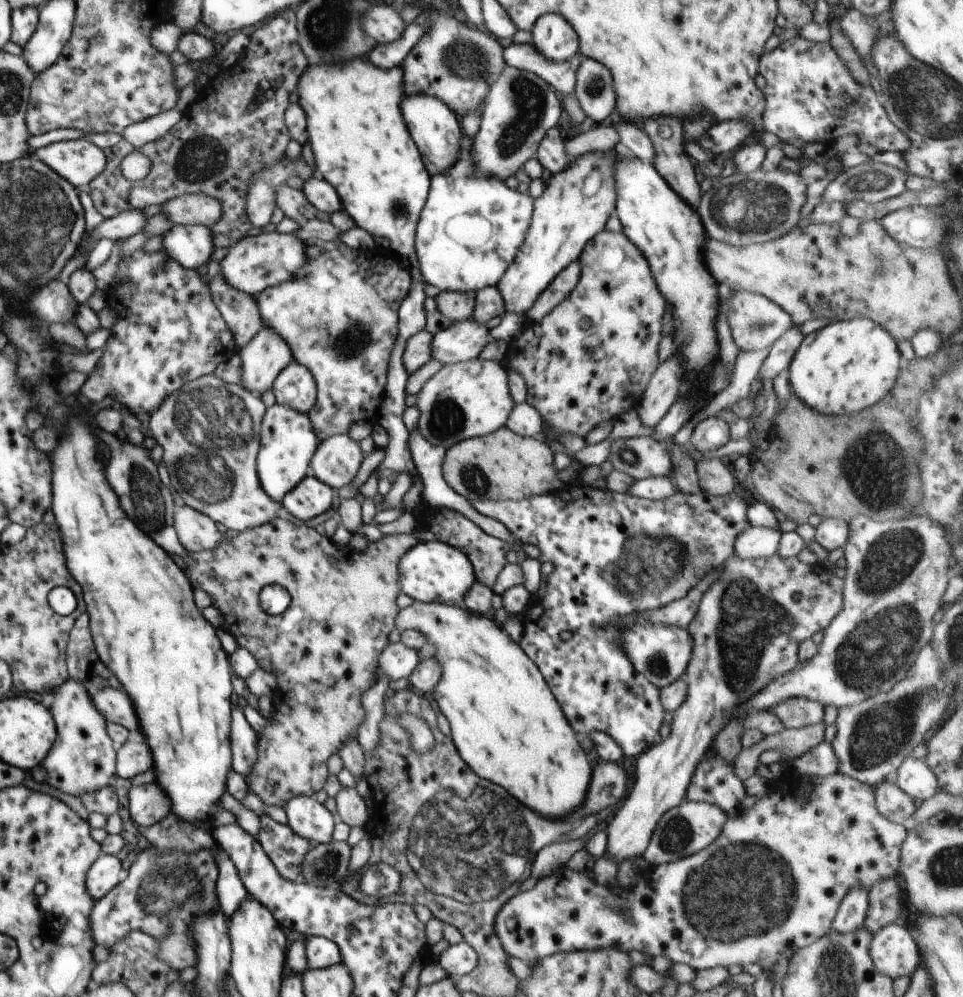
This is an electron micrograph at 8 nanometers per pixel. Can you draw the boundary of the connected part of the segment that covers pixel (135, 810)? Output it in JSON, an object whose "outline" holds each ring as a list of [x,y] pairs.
{"outline":[[[154,783],[132,786],[128,791],[128,804],[131,820],[139,825],[140,829],[160,822],[172,810],[170,798]]]}

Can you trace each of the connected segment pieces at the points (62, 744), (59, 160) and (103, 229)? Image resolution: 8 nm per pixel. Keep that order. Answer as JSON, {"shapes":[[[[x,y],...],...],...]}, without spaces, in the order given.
{"shapes":[[[[69,679],[57,687],[48,698],[57,730],[57,738],[40,768],[47,773],[47,784],[65,794],[82,798],[84,792],[94,792],[108,785],[116,773],[116,750],[106,734],[106,718],[92,704],[88,690],[80,680]]],[[[84,138],[38,148],[34,155],[77,190],[87,188],[107,164],[104,152]]],[[[134,209],[122,212],[115,218],[105,219],[94,228],[94,230],[87,229],[85,234],[78,242],[78,250],[75,256],[85,254],[93,243],[102,239],[110,239],[114,242],[124,240],[132,235],[142,231],[146,226],[148,219],[144,216],[142,209]]]]}

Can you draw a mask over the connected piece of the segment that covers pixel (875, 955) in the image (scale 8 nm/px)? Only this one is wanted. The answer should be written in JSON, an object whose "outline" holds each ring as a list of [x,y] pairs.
{"outline":[[[901,921],[890,924],[873,934],[869,954],[878,972],[890,976],[892,981],[902,976],[911,976],[921,963],[915,935]]]}

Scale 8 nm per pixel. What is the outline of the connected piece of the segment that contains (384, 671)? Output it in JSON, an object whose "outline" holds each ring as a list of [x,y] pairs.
{"outline":[[[401,642],[389,643],[378,656],[376,680],[379,680],[383,675],[393,681],[408,678],[420,662],[418,650],[409,648]]]}

